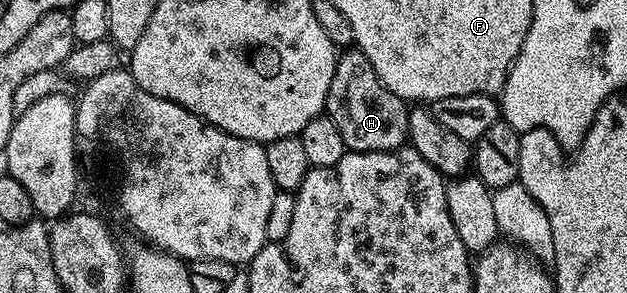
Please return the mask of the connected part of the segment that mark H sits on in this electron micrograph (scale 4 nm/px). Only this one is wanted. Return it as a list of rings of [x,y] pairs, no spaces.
[[[358,47],[348,48],[338,54],[333,71],[333,83],[329,83],[329,95],[325,106],[326,116],[337,123],[341,139],[353,153],[390,153],[408,144],[408,102],[403,101],[373,71],[373,63]]]

